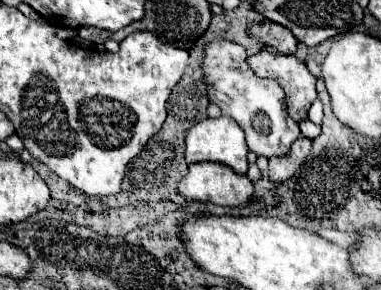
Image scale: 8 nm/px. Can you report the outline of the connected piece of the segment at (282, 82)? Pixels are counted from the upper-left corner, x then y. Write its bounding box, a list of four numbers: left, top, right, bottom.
[247,50,317,122]

